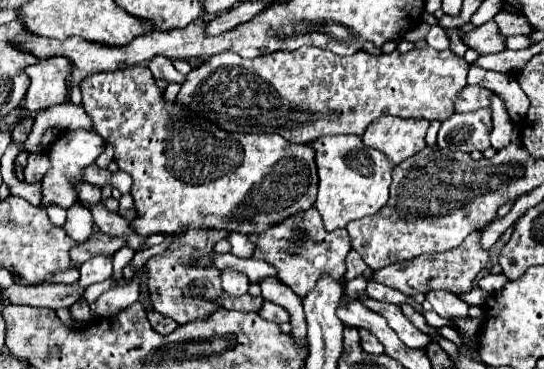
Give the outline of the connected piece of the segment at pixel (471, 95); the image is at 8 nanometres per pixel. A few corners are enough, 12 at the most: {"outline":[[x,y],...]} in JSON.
{"outline":[[467,85],[455,97],[455,111],[467,113],[491,105],[491,91]]}

